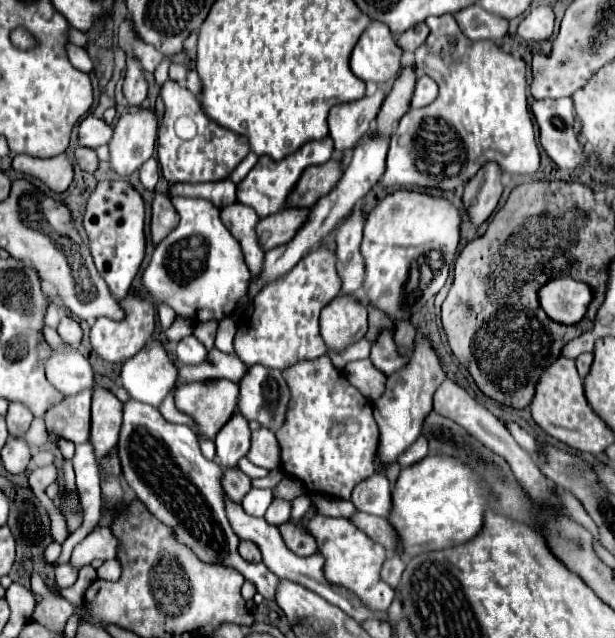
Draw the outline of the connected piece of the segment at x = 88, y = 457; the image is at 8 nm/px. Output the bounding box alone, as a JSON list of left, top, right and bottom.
[54,442,102,564]

